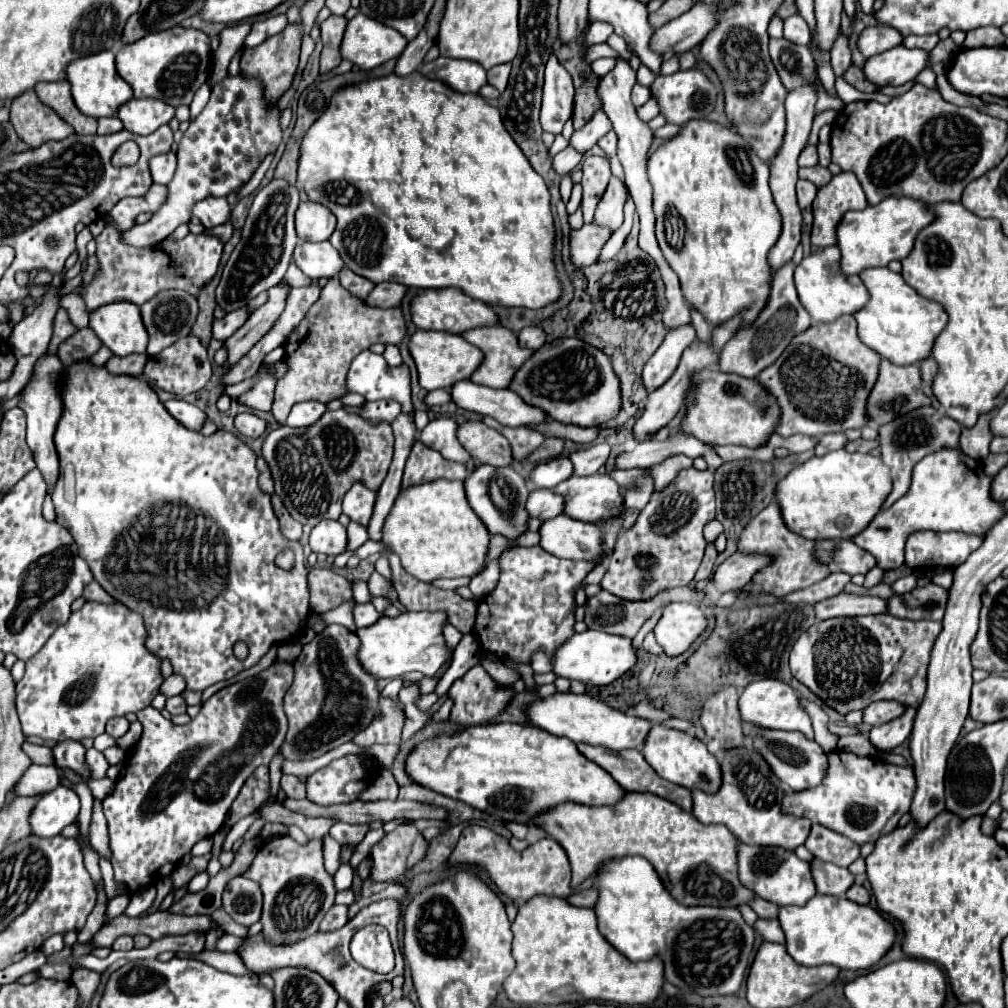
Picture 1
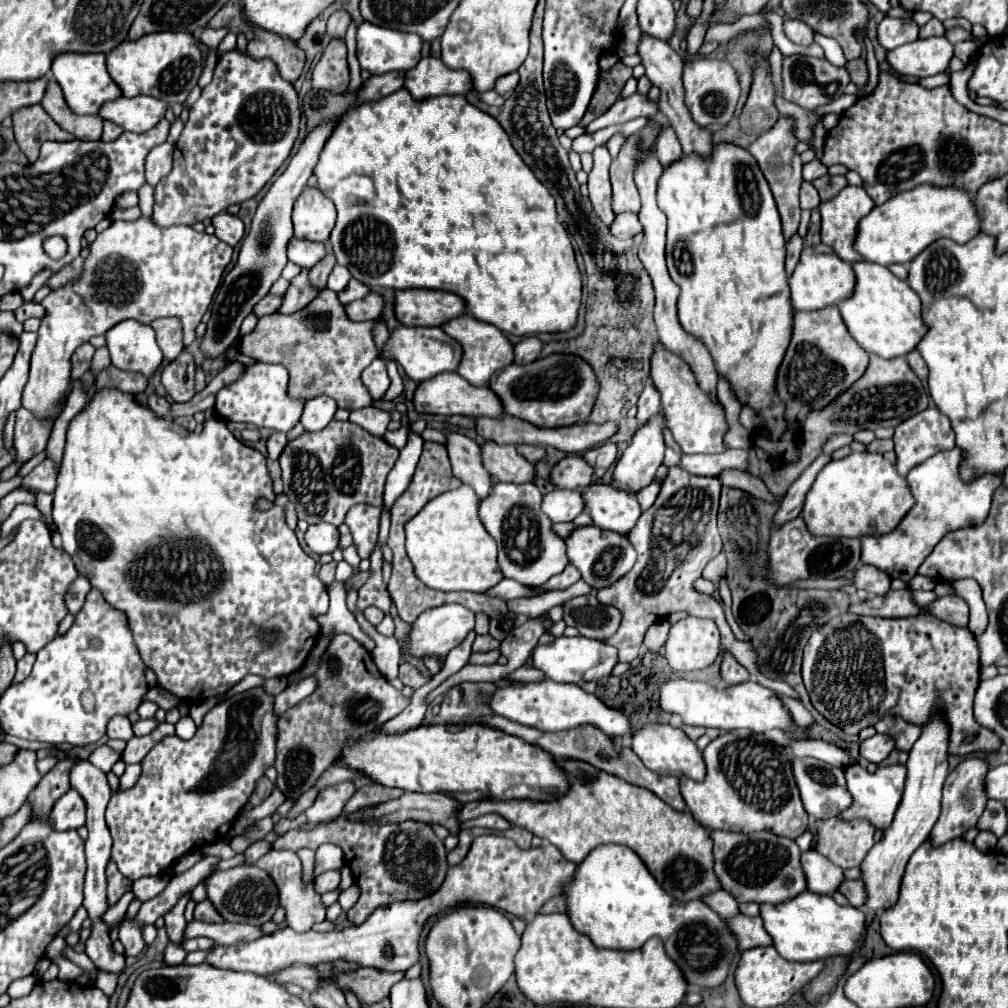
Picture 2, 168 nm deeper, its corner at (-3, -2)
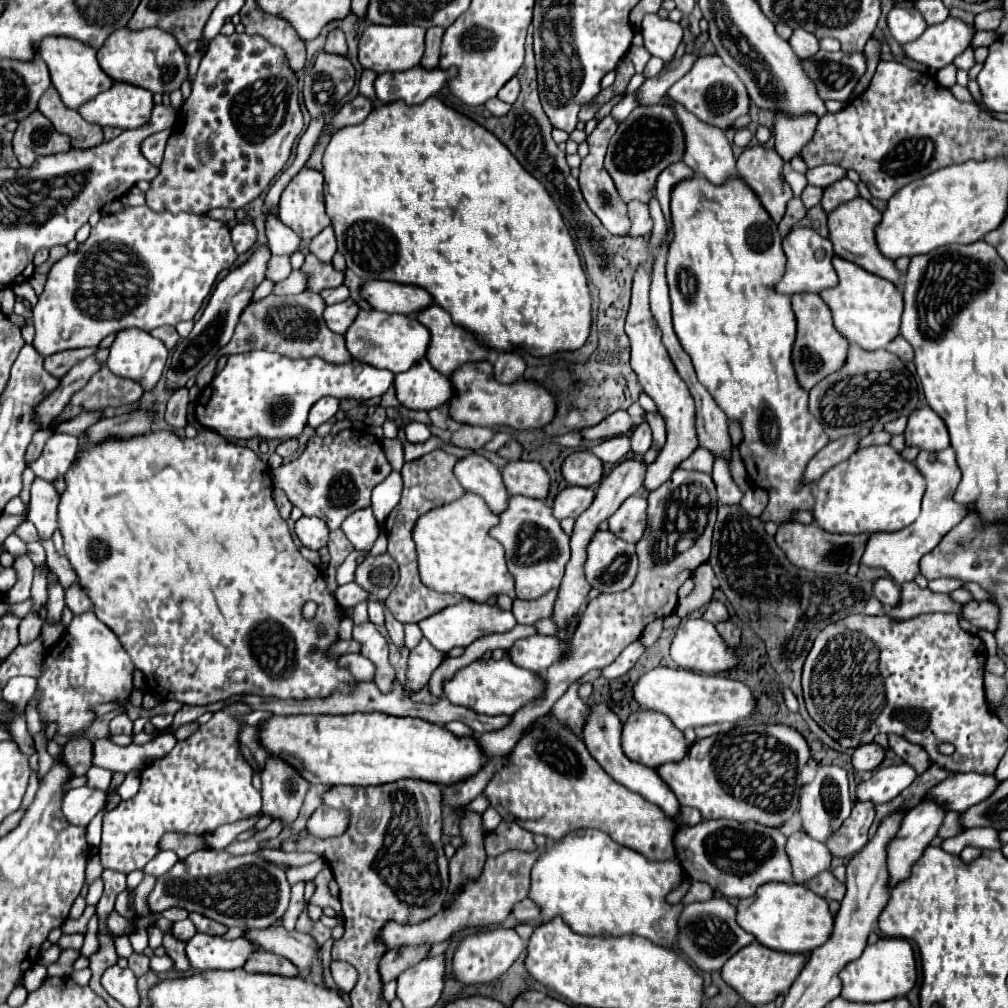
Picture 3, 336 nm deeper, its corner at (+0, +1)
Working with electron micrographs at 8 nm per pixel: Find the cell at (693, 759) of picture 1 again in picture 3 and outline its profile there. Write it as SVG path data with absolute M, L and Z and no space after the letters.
M657 711L633 713L623 725L623 737L621 737L623 753L631 761L647 765L647 767L657 767L657 765L681 761L687 755L685 737L683 737L683 731L677 731L677 727L671 723L673 721L669 721L669 717L665 717L663 713L657 713Z

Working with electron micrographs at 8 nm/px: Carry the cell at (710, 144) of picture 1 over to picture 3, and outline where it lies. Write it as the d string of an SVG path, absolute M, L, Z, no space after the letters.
M737 175L729 177L729 181L725 181L725 185L709 185L709 181L705 181L705 177L689 177L685 181L679 181L671 191L671 223L673 223L673 241L669 245L669 255L667 255L667 285L669 285L669 293L671 293L675 333L681 341L683 349L693 359L699 381L707 387L707 391L713 395L717 405L727 413L727 417L739 419L743 425L743 441L739 445L743 463L747 467L747 473L749 473L753 485L769 491L769 505L761 513L761 519L773 521L773 523L789 521L793 509L809 511L813 507L813 493L815 493L817 485L811 483L811 485L801 487L801 475L803 475L803 469L809 463L809 459L819 449L823 449L829 443L829 439L823 433L821 423L813 421L815 417L811 417L811 413L807 411L807 393L799 387L799 383L795 379L793 365L791 365L791 347L795 341L795 317L793 317L793 309L791 309L791 297L777 295L777 291L775 291L775 283L777 283L777 279L783 277L783 271L785 271L785 253L781 247L778 225L773 223L771 217L765 213L765 207L761 205L761 201L757 201L757 195L749 189L749 185L745 185L745 181L741 181L741 177L737 177Z

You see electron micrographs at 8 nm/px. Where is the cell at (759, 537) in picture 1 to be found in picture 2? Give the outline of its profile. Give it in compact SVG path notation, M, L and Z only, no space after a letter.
M820 454L820 456L800 474L800 478L796 478L796 482L788 488L788 492L786 492L786 496L784 496L784 502L782 502L782 506L778 508L778 512L776 512L776 516L774 516L774 520L772 520L772 530L776 530L776 528L780 528L780 524L786 524L788 520L794 520L794 518L800 516L802 506L804 506L804 498L806 498L806 494L808 494L808 490L810 490L810 486L812 486L812 482L814 482L814 478L816 478L816 474L818 474L830 460L832 460L830 454Z

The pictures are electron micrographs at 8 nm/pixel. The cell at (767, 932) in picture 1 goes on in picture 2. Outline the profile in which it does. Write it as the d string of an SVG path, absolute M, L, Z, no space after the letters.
M736 914L732 918L724 918L728 930L738 938L738 950L744 952L756 946L770 946L772 938L764 932L760 918L750 918L744 914Z

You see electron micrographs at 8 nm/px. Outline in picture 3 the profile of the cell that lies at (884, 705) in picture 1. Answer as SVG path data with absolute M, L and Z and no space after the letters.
M889 735L889 749L895 751L895 755L899 755L905 763L909 763L919 775L923 771L927 771L929 767L929 757L925 753L925 749L921 749L919 745L913 745L911 741L905 741L903 737L897 735Z

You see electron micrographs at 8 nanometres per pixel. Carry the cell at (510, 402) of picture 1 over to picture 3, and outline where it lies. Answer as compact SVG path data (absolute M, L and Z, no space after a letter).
M421 359L405 373L397 373L395 389L401 405L415 411L437 409L455 397L453 383L433 369L427 359Z

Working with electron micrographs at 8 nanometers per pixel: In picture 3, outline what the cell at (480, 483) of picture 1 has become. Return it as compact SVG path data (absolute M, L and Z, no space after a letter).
M509 495L507 509L499 513L499 525L495 525L489 535L495 537L505 549L507 569L515 577L515 593L519 599L537 599L549 589L561 585L571 553L569 537L559 527L559 521L553 519L551 507L545 501Z

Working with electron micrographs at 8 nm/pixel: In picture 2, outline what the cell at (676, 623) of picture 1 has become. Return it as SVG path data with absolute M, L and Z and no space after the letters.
M688 616L672 624L664 656L674 670L702 670L720 654L720 634L712 620Z

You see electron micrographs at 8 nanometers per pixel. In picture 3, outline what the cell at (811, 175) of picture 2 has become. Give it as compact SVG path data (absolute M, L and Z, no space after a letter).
M819 165L813 169L807 169L805 173L807 183L815 185L815 187L827 187L831 183L835 183L837 179L845 177L845 169L837 167L837 165Z

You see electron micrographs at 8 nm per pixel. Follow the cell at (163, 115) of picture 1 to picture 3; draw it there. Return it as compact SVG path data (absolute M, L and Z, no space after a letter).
M113 83L109 91L103 91L85 103L79 113L85 121L101 127L111 125L119 129L135 129L149 121L153 105L153 95L147 89L129 83Z

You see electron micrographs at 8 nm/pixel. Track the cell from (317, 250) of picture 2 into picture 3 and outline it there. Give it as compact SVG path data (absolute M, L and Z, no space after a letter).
M269 219L265 223L265 231L267 231L267 241L269 241L269 249L273 255L293 255L295 251L299 251L301 247L301 239L297 237L297 233L293 233L287 225L283 225L277 219Z

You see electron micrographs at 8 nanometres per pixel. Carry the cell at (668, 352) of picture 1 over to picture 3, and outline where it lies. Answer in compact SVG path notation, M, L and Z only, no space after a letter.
M643 415L643 423L639 423L631 433L631 449L635 455L643 455L651 447L651 429Z

